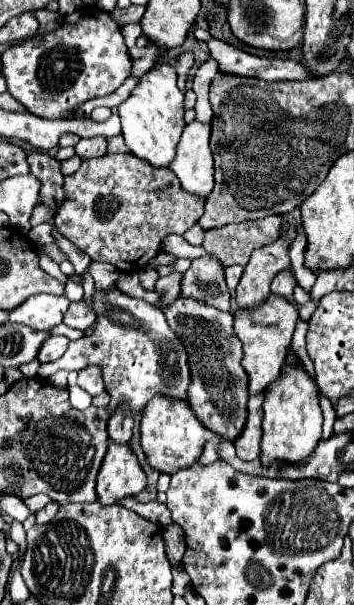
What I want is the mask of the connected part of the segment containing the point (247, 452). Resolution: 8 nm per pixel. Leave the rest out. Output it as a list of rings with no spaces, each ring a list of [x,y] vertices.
[[[263,395],[249,397],[249,415],[243,433],[233,441],[241,459],[259,459],[261,455],[261,421],[263,421]]]

